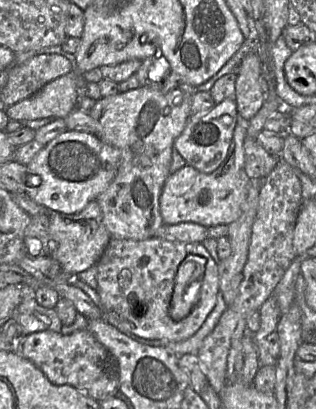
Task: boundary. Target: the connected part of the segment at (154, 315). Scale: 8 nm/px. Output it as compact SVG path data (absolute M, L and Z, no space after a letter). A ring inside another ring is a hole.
M156 237L146 240L121 240L111 238L102 256L96 263L97 268L97 293L100 297L102 309L113 311L122 322L123 327L130 334L148 340L167 340L182 342L192 337L203 325L208 315L217 303L220 291L219 268L203 243L184 243L167 241ZM188 256L197 256L207 262L199 300L191 313L180 321L175 321L170 316L170 306L176 300L181 290L177 285L179 266Z

